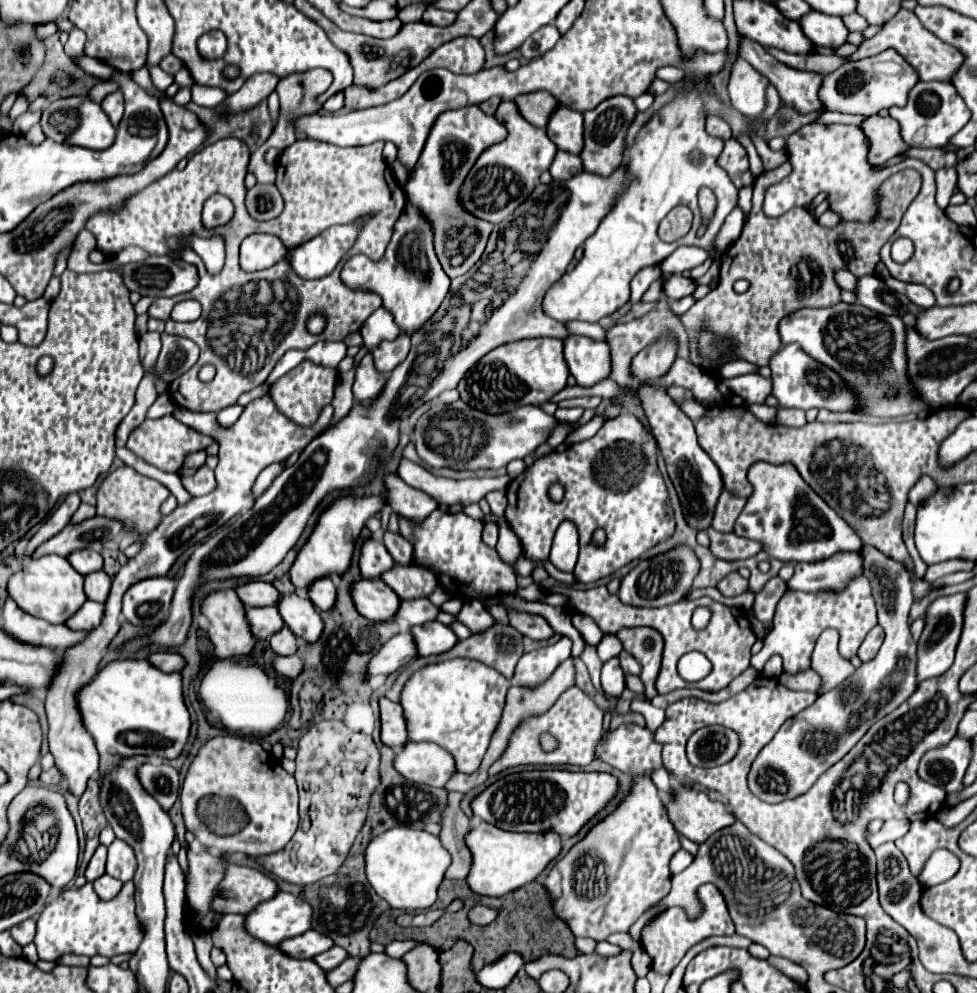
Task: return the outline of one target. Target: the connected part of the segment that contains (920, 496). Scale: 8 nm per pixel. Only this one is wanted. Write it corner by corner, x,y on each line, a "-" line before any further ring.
920,478
920,482
910,492
910,502
914,506
920,506
920,502
924,502
924,498
932,494
932,490
936,490
936,482
932,478

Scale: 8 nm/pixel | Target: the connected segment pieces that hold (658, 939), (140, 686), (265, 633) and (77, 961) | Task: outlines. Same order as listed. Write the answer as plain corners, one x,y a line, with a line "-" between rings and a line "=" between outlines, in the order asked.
711,883
701,885
697,890
697,896
703,905
702,916
692,919
681,907
670,907
646,922
640,942
642,942
644,950
648,952
648,956
652,958
654,972
668,976
668,974
672,974
676,964
682,960
686,950
690,946
694,946
696,942
700,942
708,936
730,936
735,933
735,925
728,912
728,906
715,885
=
148,660
110,662
80,690
78,704
84,726
100,752
100,772
106,772
110,764
120,764
122,756
132,754
156,754
158,758
174,760
182,754
192,728
182,694
182,676
178,672
164,674
=
266,606
266,608
248,608
248,622
252,626
252,632
256,638
270,638
278,630
284,628
284,620
278,614
278,608
=
66,954
56,962
58,964
66,964
66,966
90,966
90,958
88,956
76,956
76,954

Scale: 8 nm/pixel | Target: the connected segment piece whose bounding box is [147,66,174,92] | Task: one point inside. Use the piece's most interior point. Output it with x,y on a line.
161,80

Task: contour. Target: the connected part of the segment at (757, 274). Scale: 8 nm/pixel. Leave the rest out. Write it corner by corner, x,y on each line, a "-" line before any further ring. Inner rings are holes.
784,162
774,170
764,170
754,180
750,218
742,236
720,258
722,266
718,286
680,316
688,332
690,358
696,366
708,368
696,352
696,330
700,330
700,326
712,328
718,336
724,334
736,338
736,352
732,352
732,356
724,356
724,364
744,359
756,366
768,366
772,354
776,354
782,346
778,332
780,320
800,308
826,308
842,302
840,286
834,280
838,270
850,270
856,276
874,274
880,260
880,248
896,232
904,210
920,190
920,174
916,170
902,170
890,176
880,188
880,212
872,224
840,222
836,228
824,228
808,214
806,208
792,208
778,218
768,218
762,212
764,190
786,178
790,170
790,164
-
740,278
750,282
750,288
744,294
734,292
734,282

